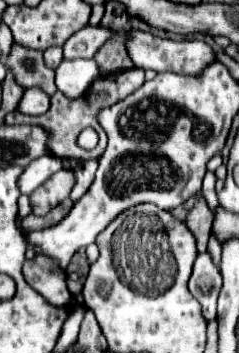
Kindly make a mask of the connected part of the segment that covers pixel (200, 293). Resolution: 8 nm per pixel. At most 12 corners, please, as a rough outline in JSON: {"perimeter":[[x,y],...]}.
{"perimeter":[[208,252],[198,254],[190,292],[208,320],[216,318],[220,268]]}

